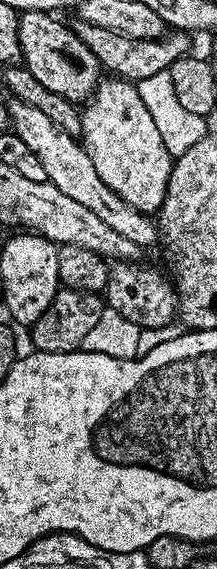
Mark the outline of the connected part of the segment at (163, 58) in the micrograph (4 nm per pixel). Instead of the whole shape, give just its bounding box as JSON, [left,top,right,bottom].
[72,20,191,84]

